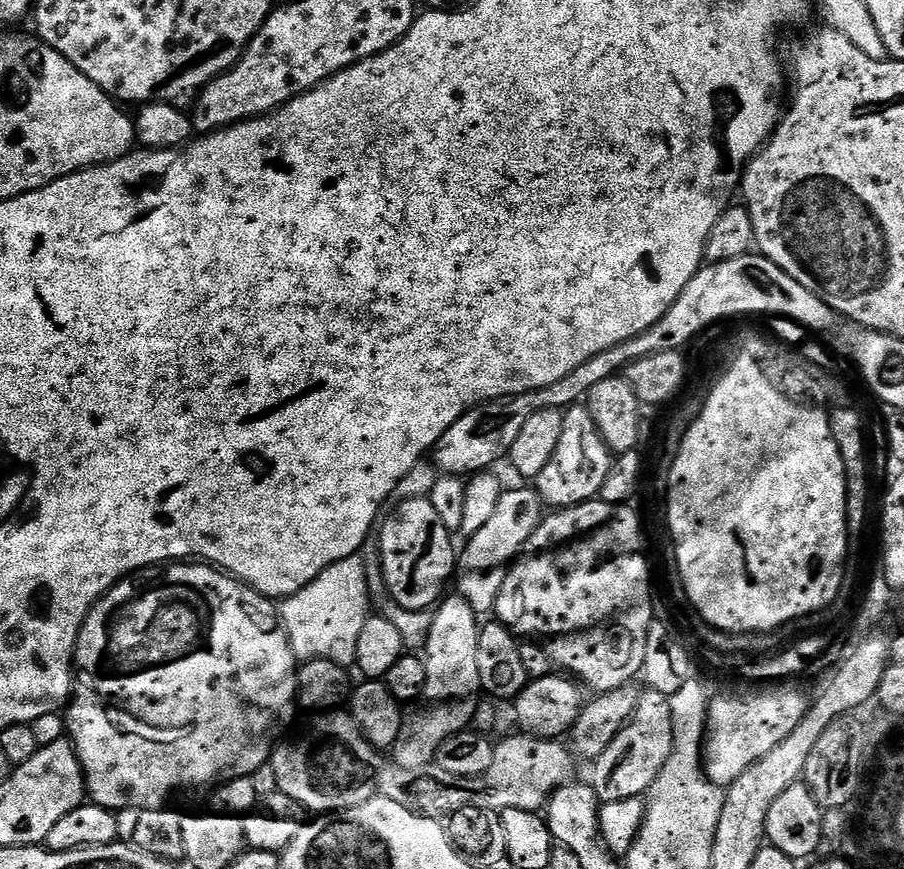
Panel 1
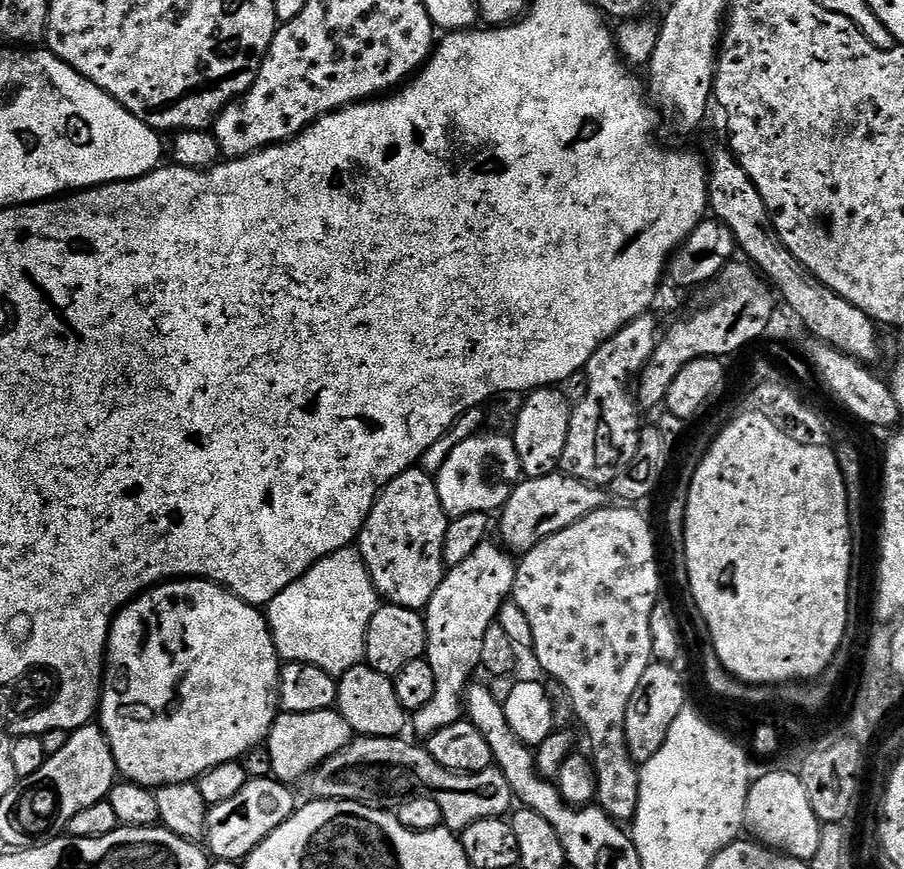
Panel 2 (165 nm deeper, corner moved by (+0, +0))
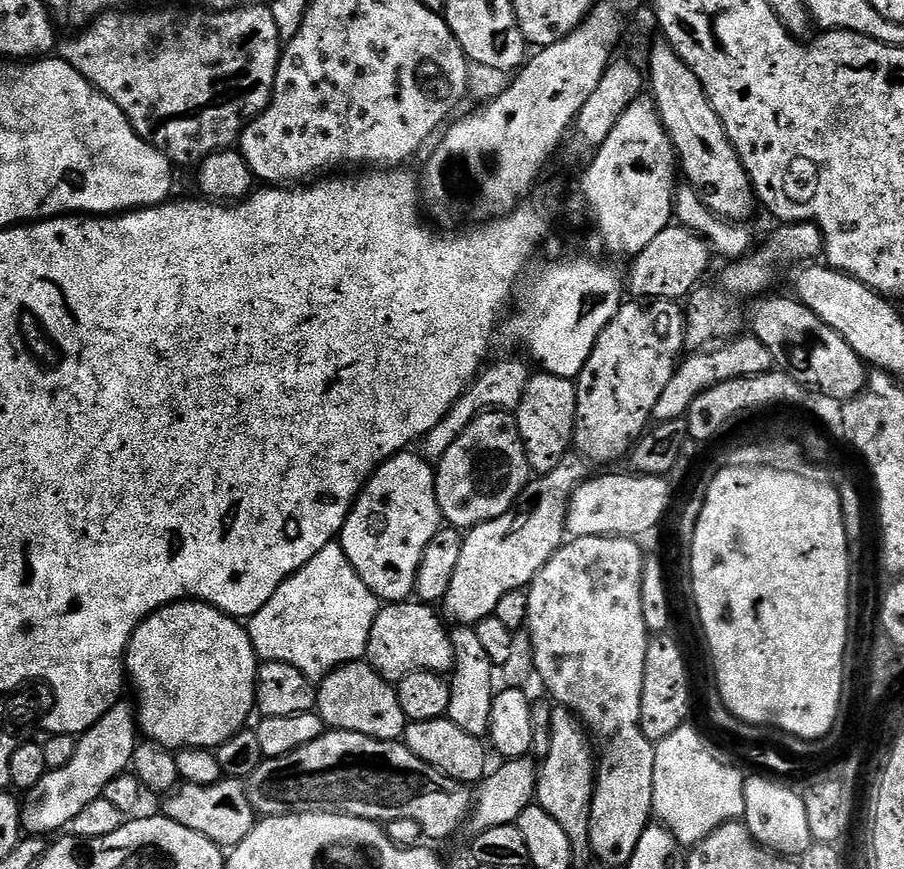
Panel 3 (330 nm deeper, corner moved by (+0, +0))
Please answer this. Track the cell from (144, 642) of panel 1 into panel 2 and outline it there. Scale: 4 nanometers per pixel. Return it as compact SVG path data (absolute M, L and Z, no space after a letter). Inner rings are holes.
M178 578L174 581L162 582L157 586L148 589L147 592L141 593L135 600L131 600L129 604L125 604L119 612L116 613L115 618L112 620L112 628L108 632L108 644L104 654L104 675L102 677L102 691L100 694L100 707L98 709L98 723L100 729L104 731L104 737L110 742L112 747L112 754L114 762L116 763L116 771L121 777L129 784L140 784L143 788L151 788L153 790L166 786L167 784L191 784L200 779L203 772L208 772L214 766L222 766L231 760L239 761L241 758L248 755L258 747L261 747L268 739L268 732L272 729L272 724L278 715L278 689L280 687L280 669L282 661L276 647L272 641L272 635L268 629L268 617L263 611L255 604L247 604L242 598L238 598L224 589L218 584L210 580L201 580L199 578Z

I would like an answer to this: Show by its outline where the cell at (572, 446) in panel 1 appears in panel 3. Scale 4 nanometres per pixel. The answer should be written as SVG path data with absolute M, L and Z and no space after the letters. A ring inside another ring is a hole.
M653 300L648 303L624 302L621 303L618 314L602 330L602 334L598 338L598 342L586 362L586 366L580 371L580 375L577 376L574 381L576 385L576 429L572 435L572 442L575 451L579 453L585 461L591 462L593 465L595 465L594 463L608 464L611 460L618 459L619 456L627 457L629 453L631 453L633 444L644 435L646 429L649 427L650 421L653 419L656 411L658 398L662 398L662 390L666 390L666 382L670 382L670 378L676 373L676 366L680 363L682 353L685 351L684 326L686 323L686 312L683 307L680 307L681 305L679 303L671 300Z

